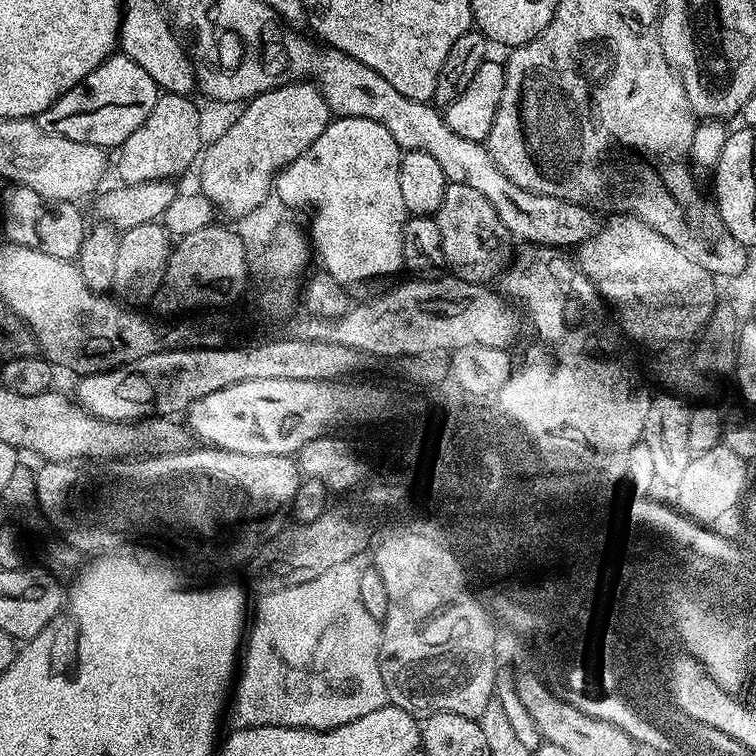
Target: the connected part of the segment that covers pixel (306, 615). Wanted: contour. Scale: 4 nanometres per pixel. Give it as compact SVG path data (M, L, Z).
M347 560L326 570L326 574L318 574L318 578L310 582L266 592L259 597L260 605L256 608L256 617L250 620L246 647L242 652L243 664L234 684L236 728L282 726L328 732L388 704L380 669L382 624L372 618L362 604L362 597L358 594L360 570L359 563Z

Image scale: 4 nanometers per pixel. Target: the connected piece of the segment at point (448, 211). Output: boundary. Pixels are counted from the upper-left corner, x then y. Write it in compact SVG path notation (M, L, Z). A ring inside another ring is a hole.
M449 184L442 198L442 206L434 213L438 230L442 230L442 250L447 271L457 280L487 285L496 275L509 267L513 255L513 237L508 235L498 210L486 202L486 197L470 186Z

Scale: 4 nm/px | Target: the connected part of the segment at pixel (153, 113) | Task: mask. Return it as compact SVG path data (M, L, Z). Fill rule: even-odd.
M162 94L154 102L154 110L150 110L146 122L120 144L114 156L114 172L116 168L123 183L175 181L176 176L199 161L202 155L200 112L195 102L186 97L184 94Z

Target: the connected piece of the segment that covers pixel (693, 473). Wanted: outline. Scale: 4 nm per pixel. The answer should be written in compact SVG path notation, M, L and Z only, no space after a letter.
M724 443L714 446L714 450L706 450L706 454L693 456L682 478L674 481L675 507L698 524L715 529L718 526L716 524L726 523L735 512L737 515L741 511L742 501L750 488L748 468L749 461L738 458L738 454L734 454L734 450L730 450Z

